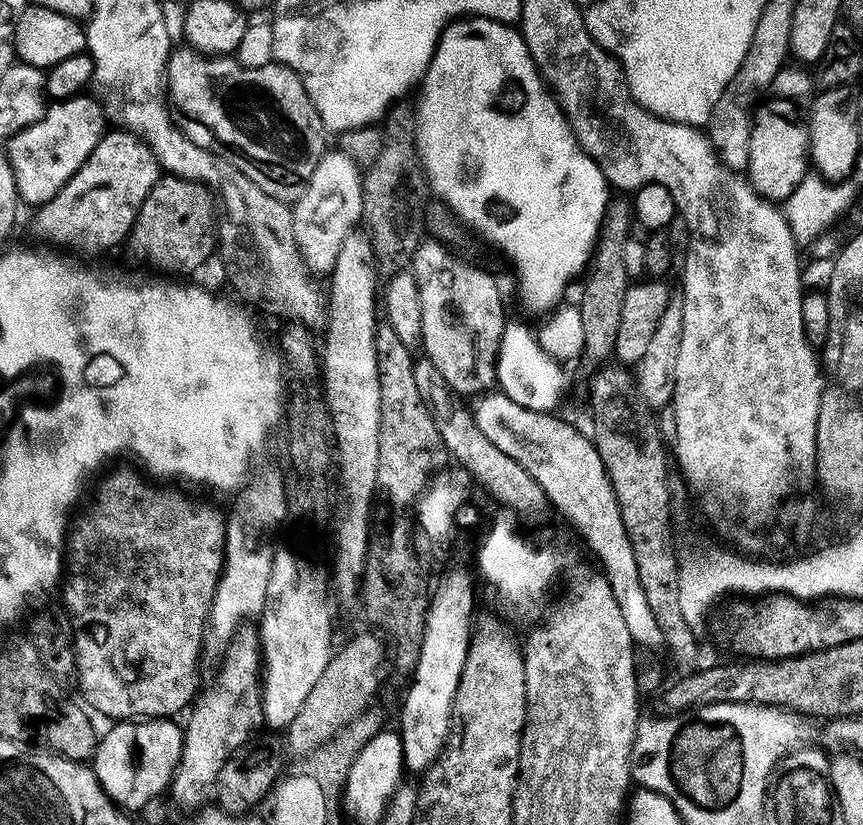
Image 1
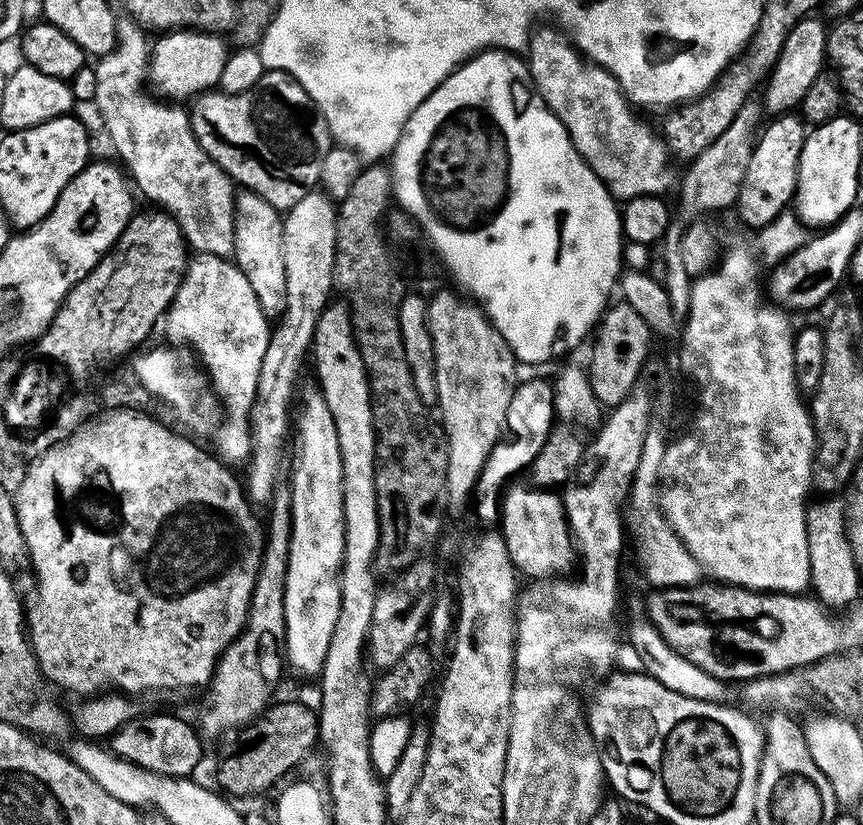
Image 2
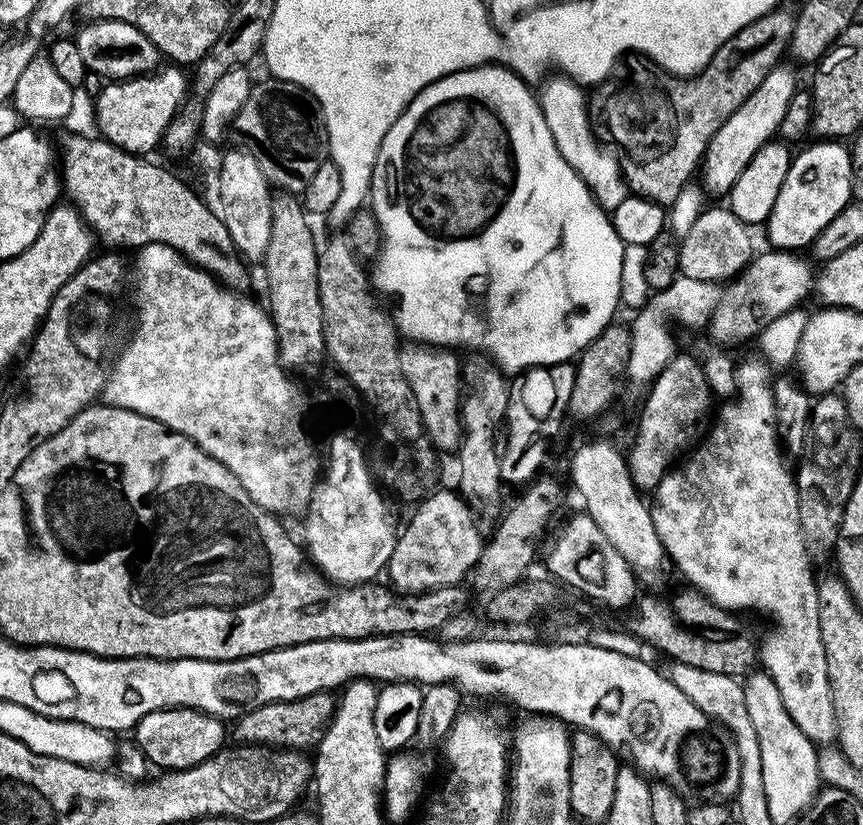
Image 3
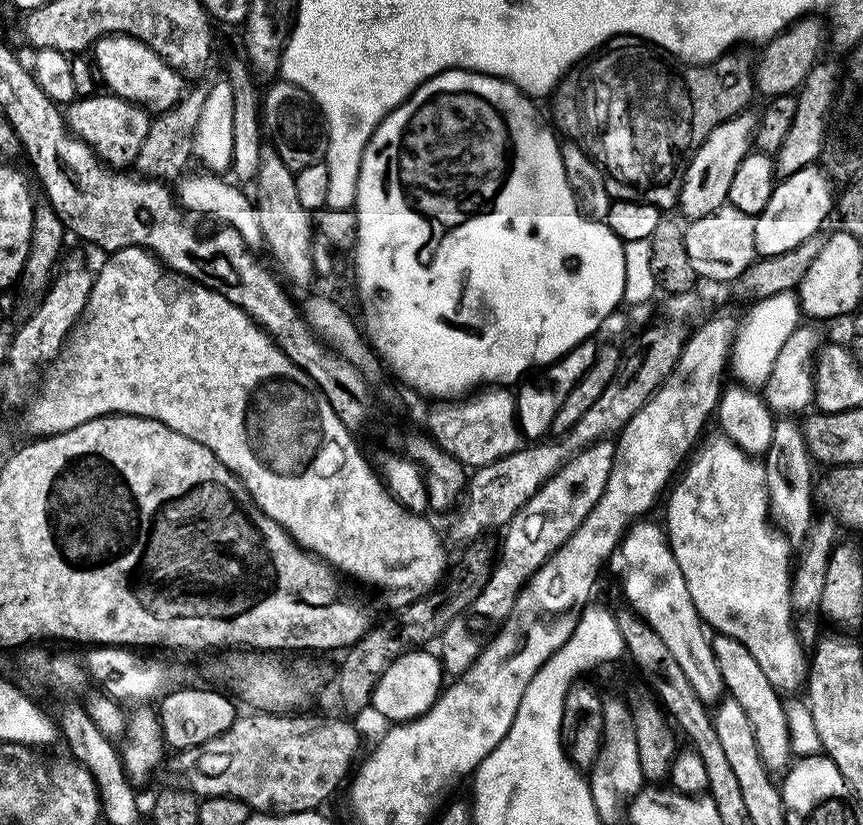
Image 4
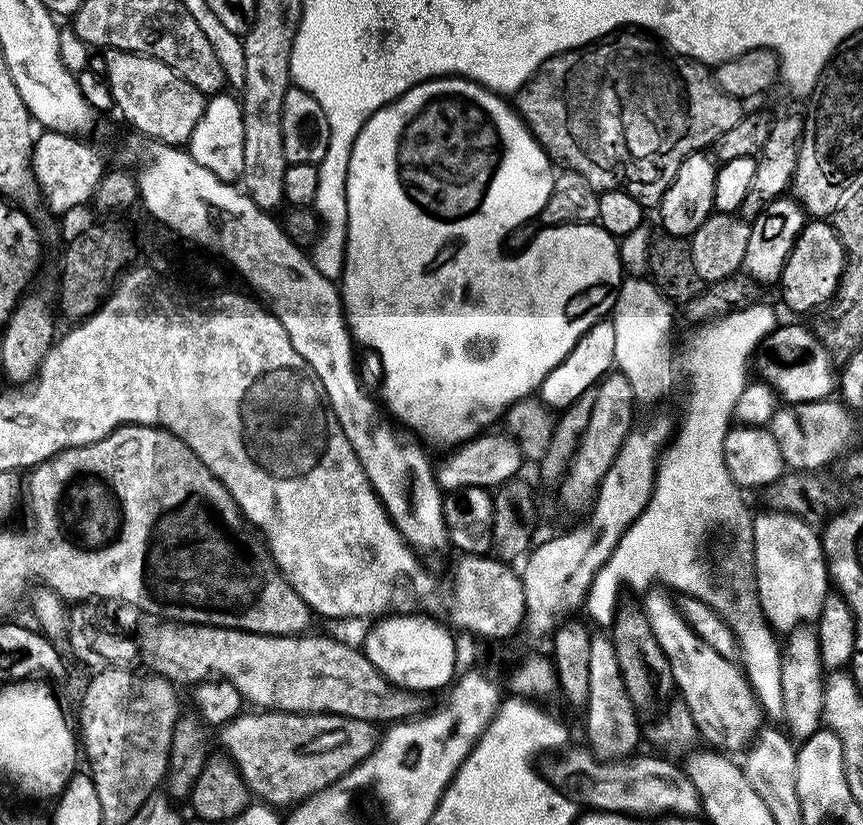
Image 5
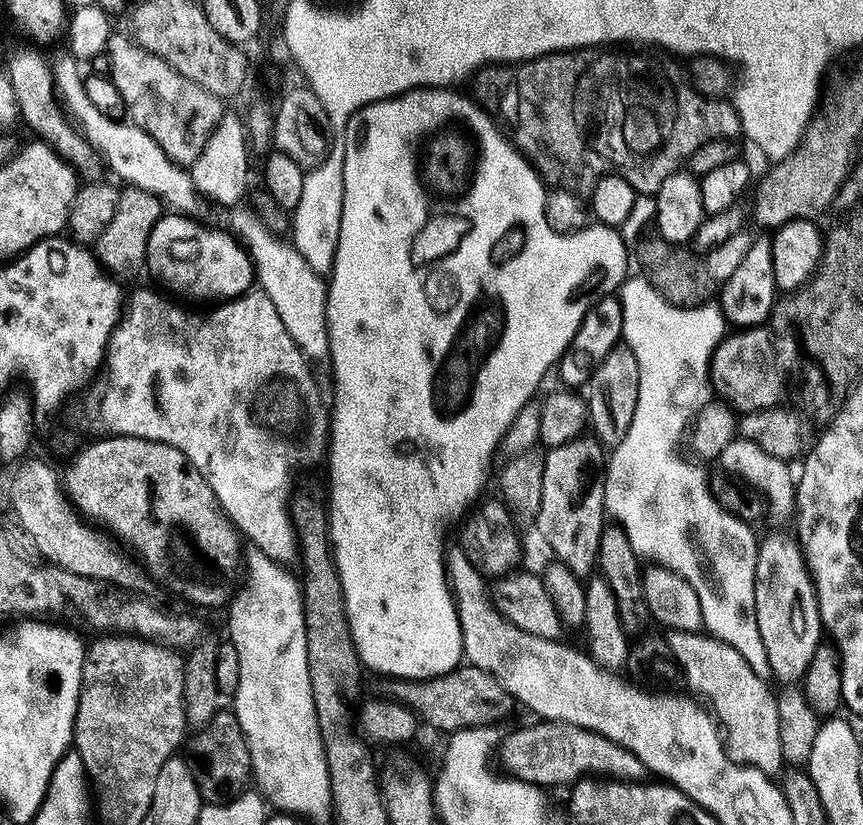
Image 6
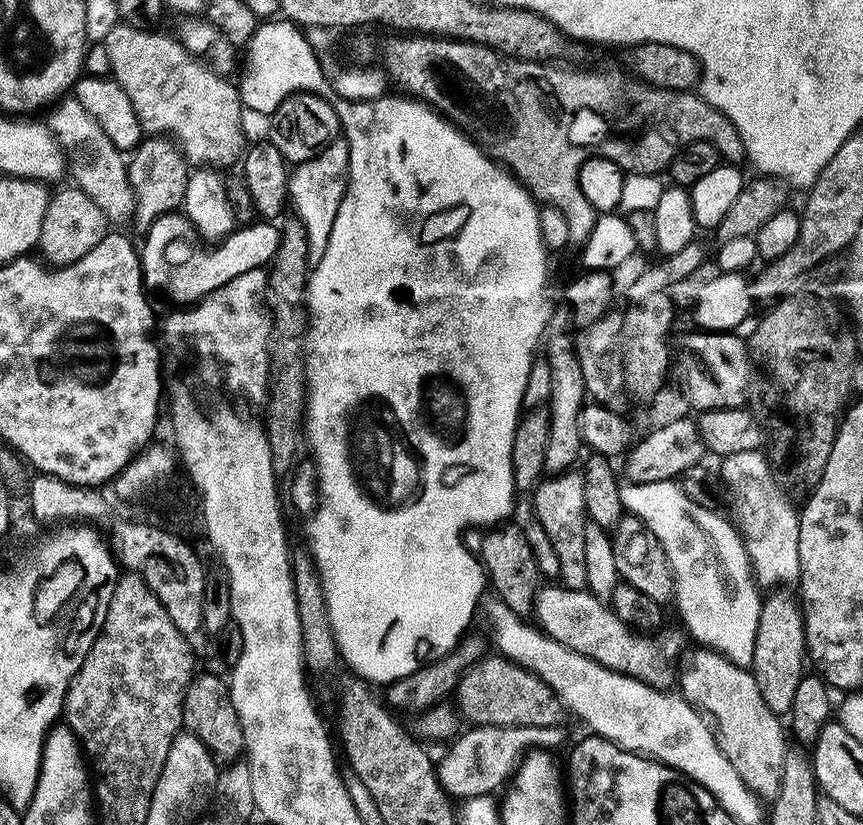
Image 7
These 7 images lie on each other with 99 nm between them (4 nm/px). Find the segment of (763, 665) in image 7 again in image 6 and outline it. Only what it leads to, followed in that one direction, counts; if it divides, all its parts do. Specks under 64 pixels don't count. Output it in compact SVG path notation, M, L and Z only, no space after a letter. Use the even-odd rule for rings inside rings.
M773 531L773 536L768 536L759 541L756 549L756 577L754 578L754 614L758 622L758 634L762 634L762 646L766 646L766 658L770 662L770 670L772 671L771 679L777 680L777 685L792 686L804 677L805 670L810 666L810 662L814 658L814 654L822 647L822 625L820 623L820 611L818 610L818 598L816 597L816 587L812 581L812 575L808 573L808 567L804 561L804 551L800 549L799 543L791 535L782 536L781 531Z

